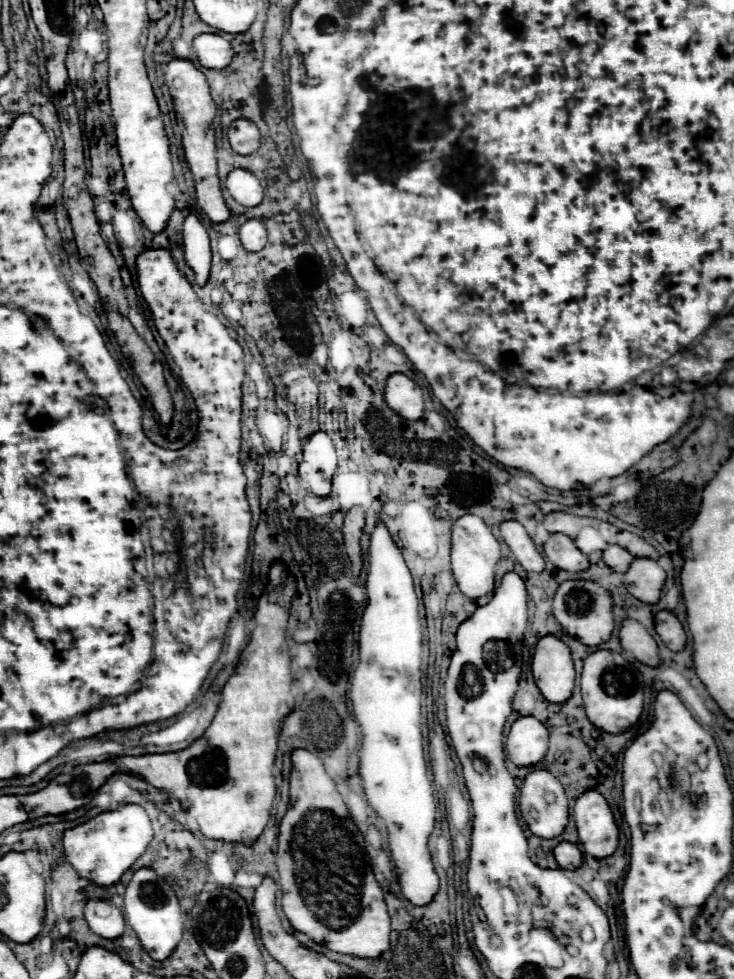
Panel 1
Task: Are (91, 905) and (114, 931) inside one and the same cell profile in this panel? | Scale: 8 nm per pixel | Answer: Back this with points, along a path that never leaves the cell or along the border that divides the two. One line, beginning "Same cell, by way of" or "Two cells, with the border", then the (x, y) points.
Same cell, by way of (91, 919)

